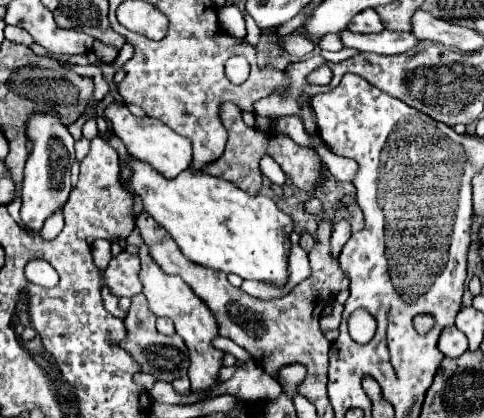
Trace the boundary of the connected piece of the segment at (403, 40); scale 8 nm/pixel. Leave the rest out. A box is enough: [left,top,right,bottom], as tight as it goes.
[340,30,418,54]

